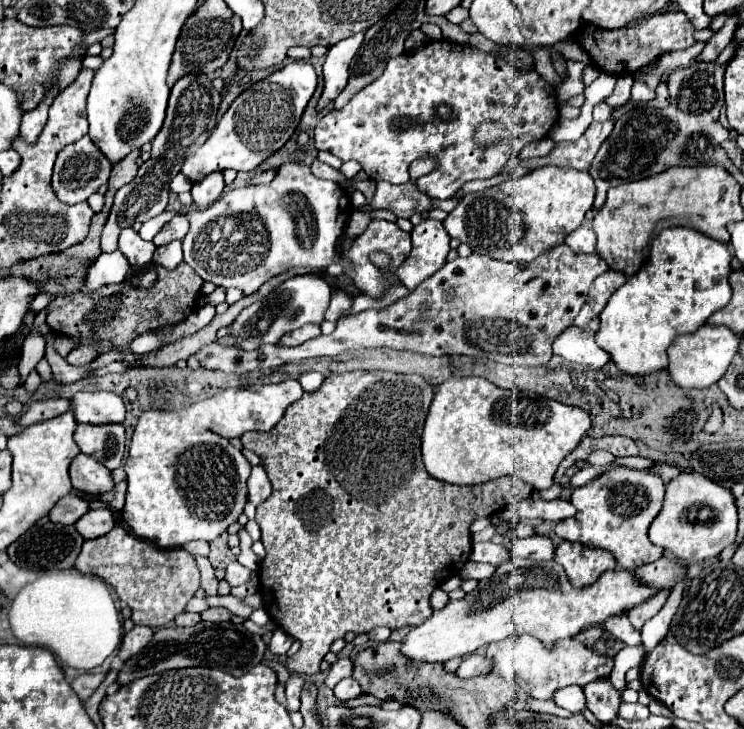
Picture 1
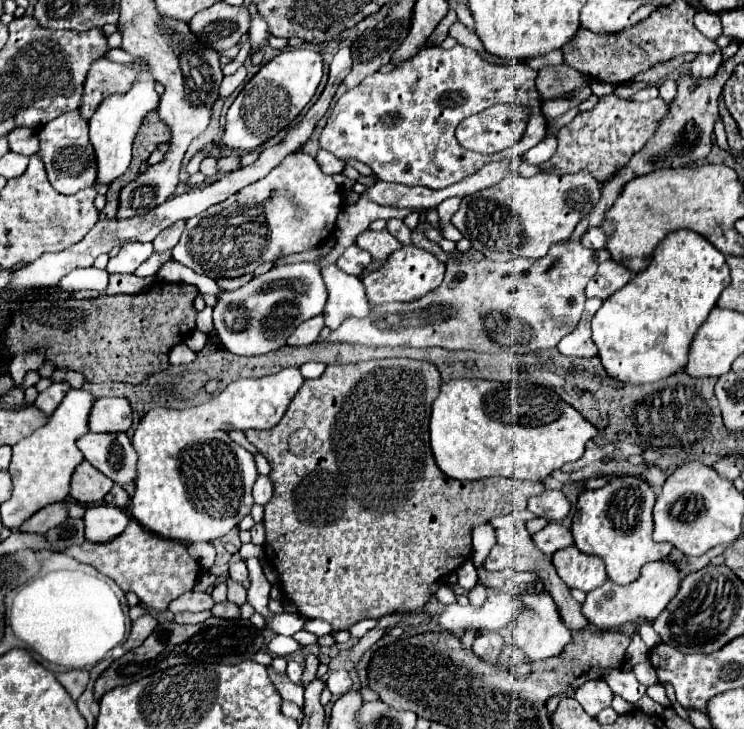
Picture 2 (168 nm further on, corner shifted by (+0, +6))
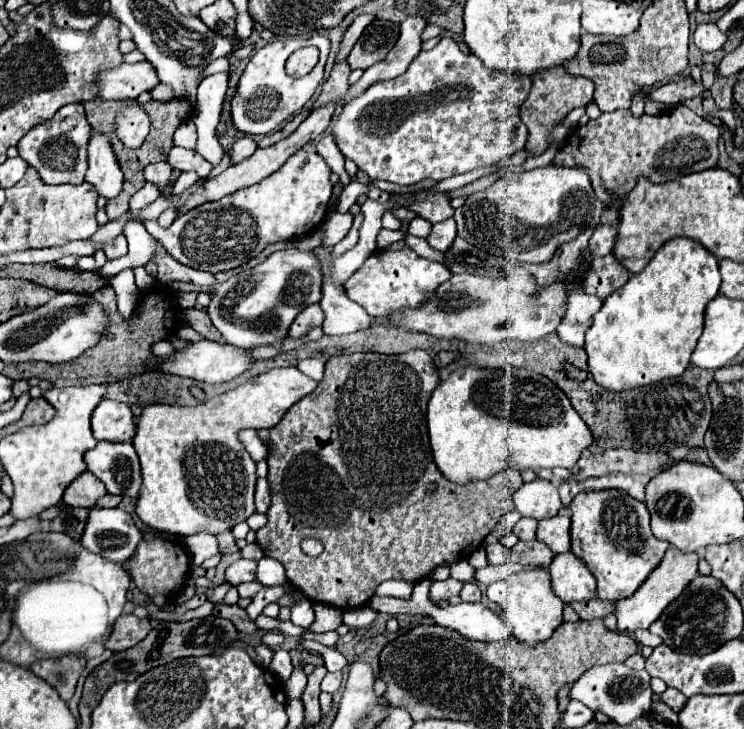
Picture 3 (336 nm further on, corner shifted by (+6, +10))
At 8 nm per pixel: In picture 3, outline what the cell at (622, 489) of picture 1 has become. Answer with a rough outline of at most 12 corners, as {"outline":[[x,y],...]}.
{"outline":[[580,492],[572,554],[600,600],[622,600],[660,564],[668,542],[644,502]]}

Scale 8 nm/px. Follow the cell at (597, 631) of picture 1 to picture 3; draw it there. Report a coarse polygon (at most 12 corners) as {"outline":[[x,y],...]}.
{"outline":[[538,540],[518,542],[508,560],[550,566],[554,552]]}

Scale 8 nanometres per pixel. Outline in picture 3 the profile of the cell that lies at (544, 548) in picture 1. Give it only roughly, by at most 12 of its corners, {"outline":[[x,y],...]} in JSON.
{"outline":[[570,516],[538,522],[536,538],[554,554],[570,550]]}

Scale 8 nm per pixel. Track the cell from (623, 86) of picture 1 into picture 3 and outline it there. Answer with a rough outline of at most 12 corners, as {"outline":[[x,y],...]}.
{"outline":[[688,106],[604,112],[554,164],[610,208],[640,176],[716,168],[720,124]]}

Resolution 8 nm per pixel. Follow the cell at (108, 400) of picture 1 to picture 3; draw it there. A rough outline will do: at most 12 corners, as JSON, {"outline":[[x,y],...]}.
{"outline":[[104,398],[92,414],[96,440],[130,442],[128,404]]}

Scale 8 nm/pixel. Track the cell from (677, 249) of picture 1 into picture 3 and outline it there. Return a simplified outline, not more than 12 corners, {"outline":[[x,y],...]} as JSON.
{"outline":[[666,242],[604,300],[584,350],[622,392],[680,376],[716,256]]}

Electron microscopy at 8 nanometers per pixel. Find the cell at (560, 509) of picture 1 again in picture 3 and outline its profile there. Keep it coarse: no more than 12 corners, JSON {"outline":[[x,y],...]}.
{"outline":[[532,480],[514,492],[520,516],[552,518],[562,502],[548,480]]}

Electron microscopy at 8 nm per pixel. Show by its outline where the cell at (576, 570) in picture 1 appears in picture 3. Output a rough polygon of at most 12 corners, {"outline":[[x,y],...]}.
{"outline":[[572,552],[550,564],[552,590],[564,602],[596,596],[596,580]]}

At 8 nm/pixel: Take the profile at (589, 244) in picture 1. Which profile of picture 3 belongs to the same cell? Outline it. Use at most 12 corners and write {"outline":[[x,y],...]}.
{"outline":[[598,226],[590,238],[594,256],[612,254],[616,226]]}

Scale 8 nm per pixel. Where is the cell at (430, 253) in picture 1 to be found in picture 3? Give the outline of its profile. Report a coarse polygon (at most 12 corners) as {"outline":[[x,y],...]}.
{"outline":[[414,250],[374,252],[346,296],[372,318],[418,308],[452,272]]}

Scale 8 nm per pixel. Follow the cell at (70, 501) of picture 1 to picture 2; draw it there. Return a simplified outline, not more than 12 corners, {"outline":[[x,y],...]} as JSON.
{"outline":[[66,500],[38,510],[20,532],[44,534],[68,518]]}

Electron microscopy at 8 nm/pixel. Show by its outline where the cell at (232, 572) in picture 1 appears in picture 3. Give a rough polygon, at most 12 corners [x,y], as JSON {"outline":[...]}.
{"outline":[[238,560],[226,570],[232,586],[256,580],[256,560]]}

